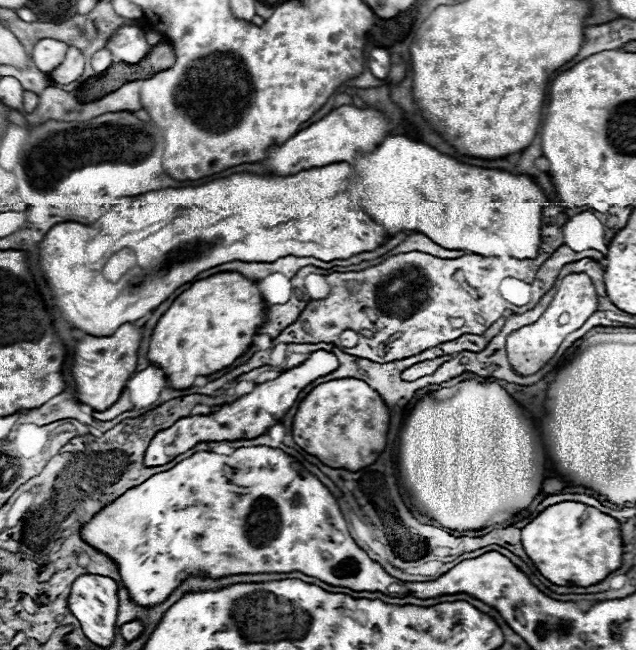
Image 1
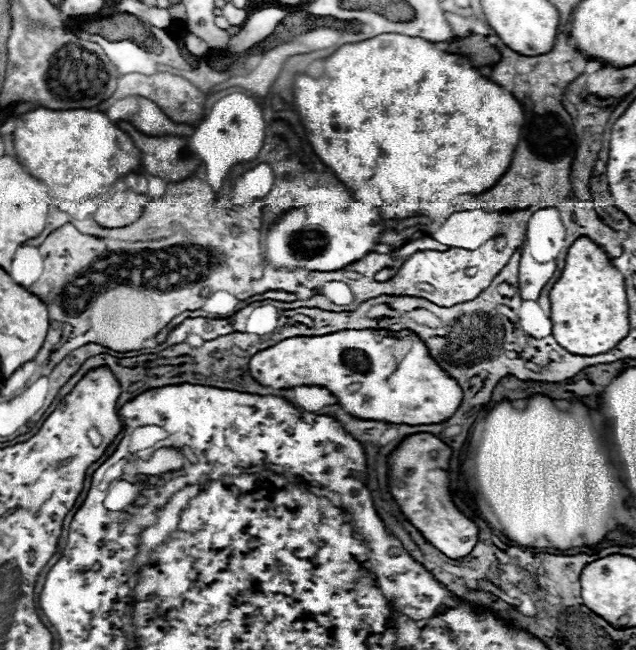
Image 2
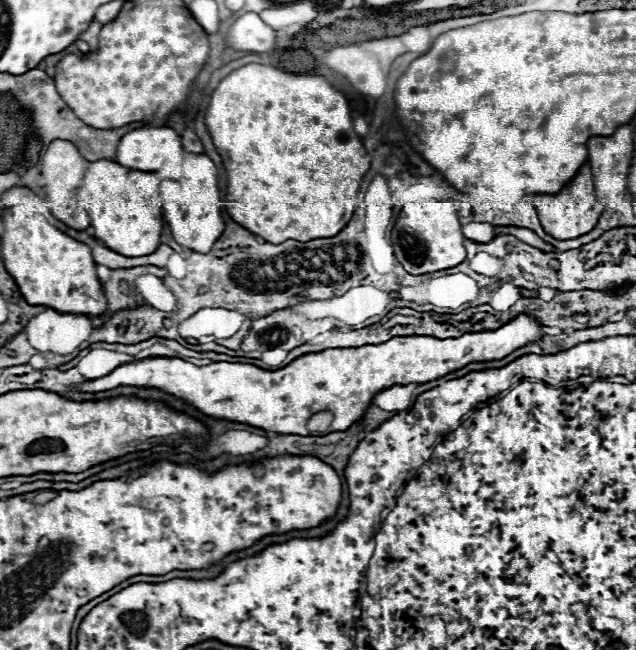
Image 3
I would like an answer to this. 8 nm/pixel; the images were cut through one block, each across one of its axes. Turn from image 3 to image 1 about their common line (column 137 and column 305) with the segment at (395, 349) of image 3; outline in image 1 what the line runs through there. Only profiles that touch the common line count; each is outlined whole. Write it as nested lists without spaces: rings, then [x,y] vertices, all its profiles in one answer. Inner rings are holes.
[[[318,350],[308,356],[306,362],[302,362],[296,368],[290,368],[282,372],[278,378],[268,380],[264,384],[258,384],[250,394],[240,396],[232,404],[224,404],[218,412],[212,412],[208,416],[186,416],[180,418],[176,424],[172,424],[166,430],[156,432],[156,436],[150,440],[146,454],[144,454],[144,464],[146,466],[162,466],[174,460],[178,454],[194,448],[200,442],[220,442],[220,440],[248,440],[262,436],[270,426],[274,426],[296,402],[298,394],[302,388],[306,388],[310,382],[314,382],[320,376],[326,376],[338,368],[338,358],[332,352]]]

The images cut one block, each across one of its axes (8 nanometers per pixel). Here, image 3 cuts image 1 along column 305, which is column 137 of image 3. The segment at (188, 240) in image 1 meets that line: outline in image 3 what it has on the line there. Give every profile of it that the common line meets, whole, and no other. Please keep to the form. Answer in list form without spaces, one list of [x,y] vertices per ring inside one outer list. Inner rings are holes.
[[[112,160],[90,162],[76,198],[90,216],[94,236],[110,250],[122,256],[148,256],[160,246],[162,196],[160,178],[154,172],[130,170]]]

